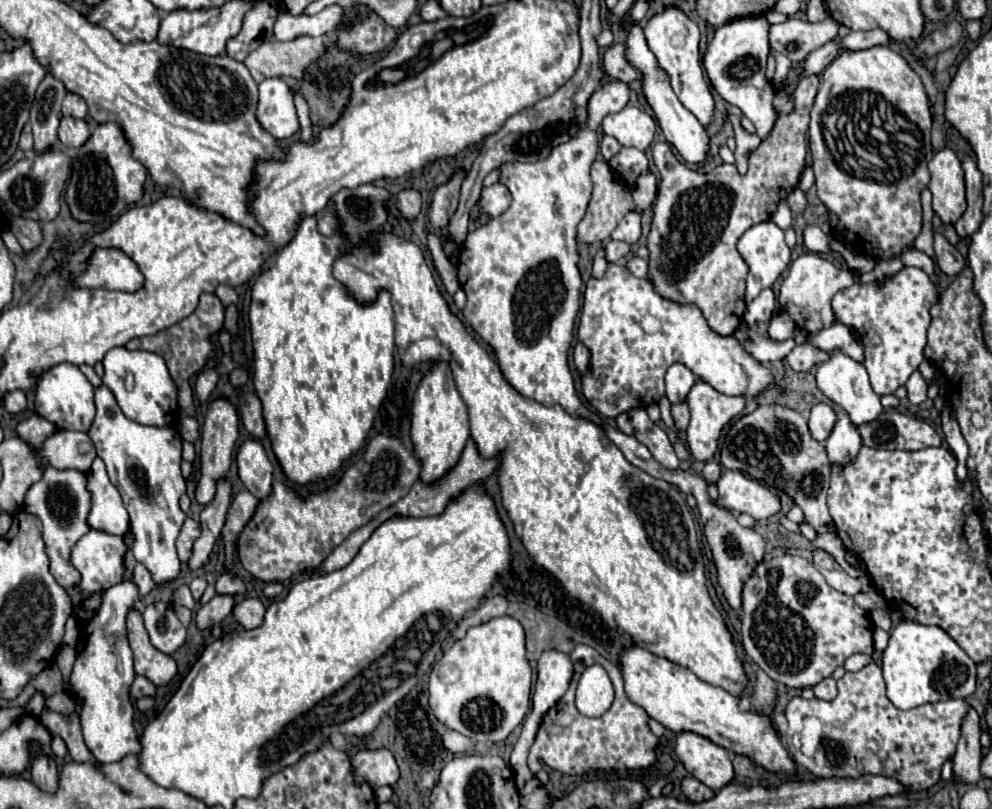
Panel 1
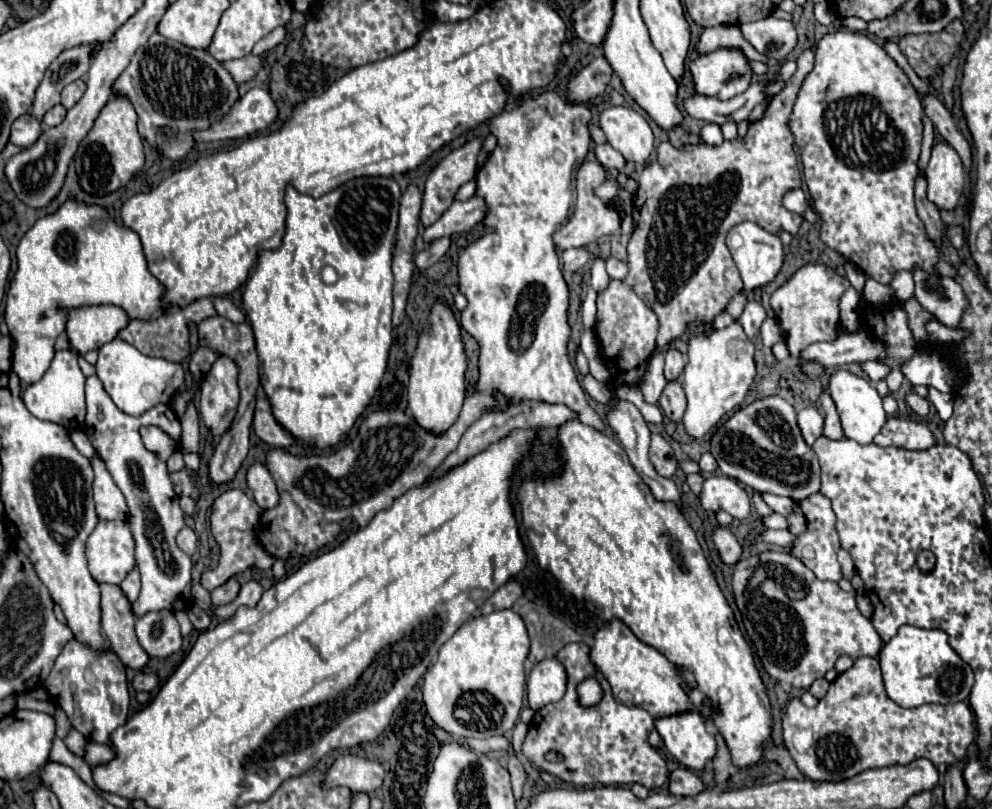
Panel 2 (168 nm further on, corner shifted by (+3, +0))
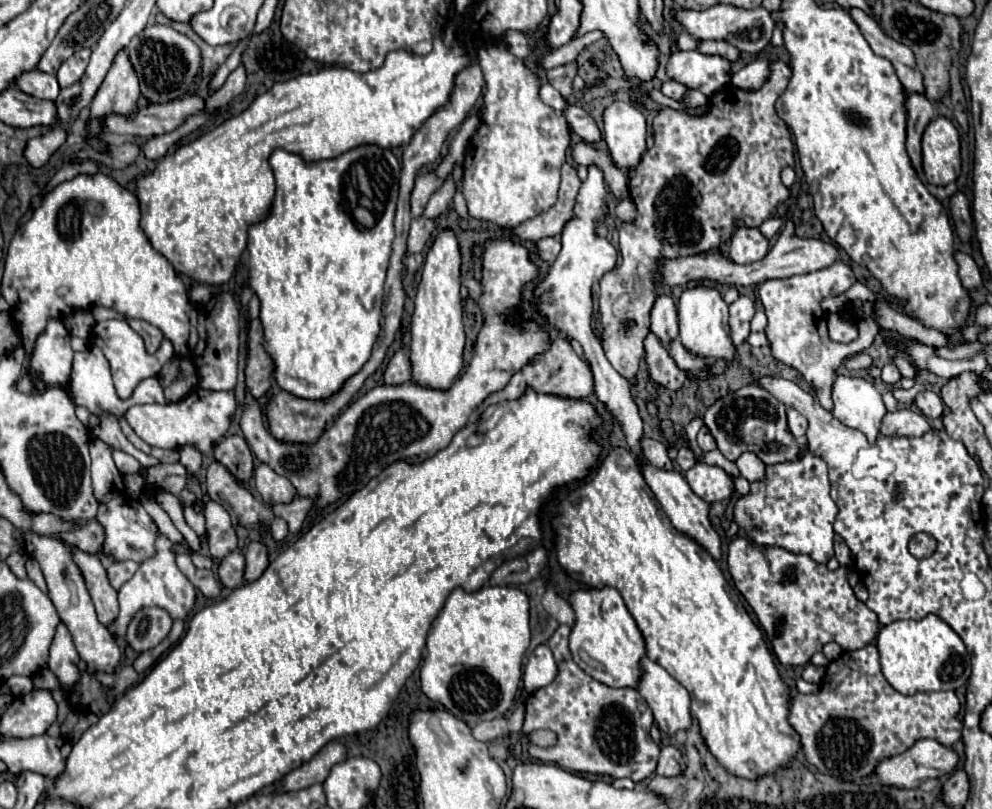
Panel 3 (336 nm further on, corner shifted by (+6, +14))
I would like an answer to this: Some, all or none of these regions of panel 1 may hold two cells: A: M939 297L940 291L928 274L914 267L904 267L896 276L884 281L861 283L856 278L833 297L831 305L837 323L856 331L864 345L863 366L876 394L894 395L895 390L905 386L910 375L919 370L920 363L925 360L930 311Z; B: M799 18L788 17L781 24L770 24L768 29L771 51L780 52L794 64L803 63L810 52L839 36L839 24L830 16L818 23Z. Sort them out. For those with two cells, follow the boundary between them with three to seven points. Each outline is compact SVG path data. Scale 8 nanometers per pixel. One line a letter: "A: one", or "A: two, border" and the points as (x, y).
A: one
B: one

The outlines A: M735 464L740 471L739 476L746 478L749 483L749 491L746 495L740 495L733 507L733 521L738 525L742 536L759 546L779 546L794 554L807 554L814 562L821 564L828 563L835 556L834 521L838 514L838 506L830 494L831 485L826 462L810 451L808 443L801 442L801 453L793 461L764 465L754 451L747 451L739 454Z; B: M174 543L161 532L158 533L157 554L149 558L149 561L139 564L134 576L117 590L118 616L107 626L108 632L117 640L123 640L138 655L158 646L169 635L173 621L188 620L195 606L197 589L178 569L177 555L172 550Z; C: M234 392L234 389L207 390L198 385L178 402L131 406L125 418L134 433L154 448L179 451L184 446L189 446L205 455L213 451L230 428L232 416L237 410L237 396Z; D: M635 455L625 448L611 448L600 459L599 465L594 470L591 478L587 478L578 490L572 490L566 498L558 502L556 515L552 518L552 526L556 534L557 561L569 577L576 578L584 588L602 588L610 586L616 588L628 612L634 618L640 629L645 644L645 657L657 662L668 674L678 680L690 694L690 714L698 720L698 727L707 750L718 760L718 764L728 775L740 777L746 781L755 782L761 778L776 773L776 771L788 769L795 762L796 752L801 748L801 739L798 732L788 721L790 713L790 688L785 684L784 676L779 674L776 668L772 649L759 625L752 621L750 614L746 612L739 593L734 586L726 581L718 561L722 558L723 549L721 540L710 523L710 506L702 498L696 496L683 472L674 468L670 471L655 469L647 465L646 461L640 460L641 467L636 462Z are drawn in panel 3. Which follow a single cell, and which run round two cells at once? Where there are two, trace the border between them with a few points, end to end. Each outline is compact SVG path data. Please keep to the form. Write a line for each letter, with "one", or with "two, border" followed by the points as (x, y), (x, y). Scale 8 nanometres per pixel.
A: two, border (765, 465), (762, 477), (748, 482)
B: two, border (173, 620), (161, 607), (144, 606), (127, 624), (123, 640)
C: one
D: two, border (641, 467), (640, 471), (650, 493), (669, 521), (681, 533), (691, 537), (717, 562)

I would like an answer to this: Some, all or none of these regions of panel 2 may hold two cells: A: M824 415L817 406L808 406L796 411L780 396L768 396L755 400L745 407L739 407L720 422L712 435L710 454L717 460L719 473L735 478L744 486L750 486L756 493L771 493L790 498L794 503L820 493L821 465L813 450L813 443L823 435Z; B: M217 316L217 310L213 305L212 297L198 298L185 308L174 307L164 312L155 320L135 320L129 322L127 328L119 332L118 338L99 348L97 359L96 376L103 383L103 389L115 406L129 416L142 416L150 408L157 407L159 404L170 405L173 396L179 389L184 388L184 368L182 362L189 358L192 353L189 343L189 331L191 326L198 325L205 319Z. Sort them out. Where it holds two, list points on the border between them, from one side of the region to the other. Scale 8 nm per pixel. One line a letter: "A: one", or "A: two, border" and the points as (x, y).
A: two, border (798, 411), (796, 414), (798, 428), (802, 437), (812, 446)
B: two, border (118, 338), (130, 343), (142, 353), (164, 357), (181, 364)

